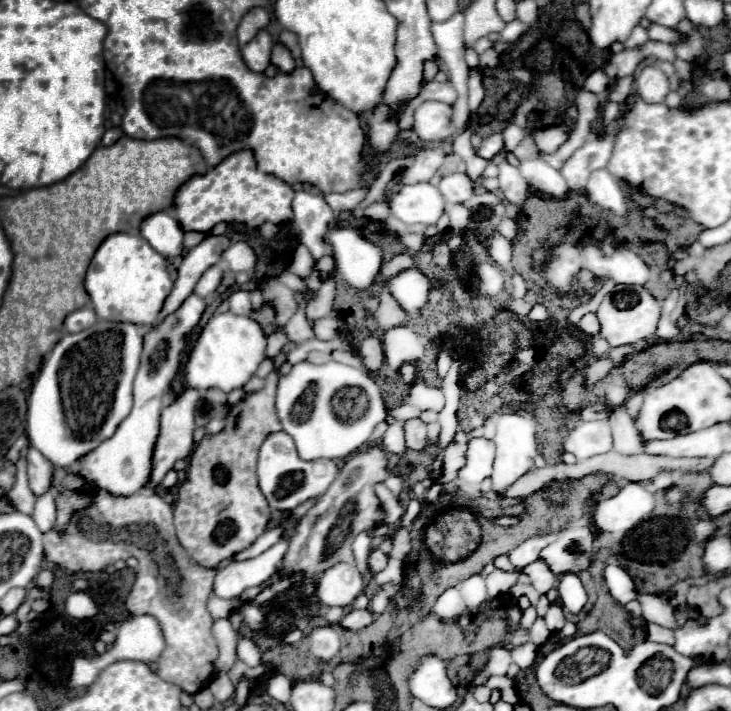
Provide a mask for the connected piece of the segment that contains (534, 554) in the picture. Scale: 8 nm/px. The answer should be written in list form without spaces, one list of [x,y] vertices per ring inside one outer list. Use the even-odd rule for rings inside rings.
[[[531,536],[513,550],[509,560],[511,560],[513,566],[527,566],[527,564],[531,564],[531,562],[535,562],[539,558],[539,554],[541,554],[541,550],[545,546],[549,546],[547,536]]]

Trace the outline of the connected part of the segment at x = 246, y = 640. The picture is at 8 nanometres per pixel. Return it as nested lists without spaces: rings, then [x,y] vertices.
[[[249,636],[237,638],[237,658],[243,660],[247,666],[257,666],[261,662],[261,652],[257,652],[257,644]]]

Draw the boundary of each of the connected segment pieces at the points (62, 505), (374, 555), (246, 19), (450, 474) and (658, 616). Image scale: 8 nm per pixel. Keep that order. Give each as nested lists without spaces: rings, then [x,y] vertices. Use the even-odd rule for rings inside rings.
[[[59,490],[55,496],[57,502],[57,530],[63,530],[65,524],[69,522],[73,510],[85,508],[87,506],[87,498],[85,496],[77,496],[77,494],[69,494],[67,490]]]
[[[373,550],[369,554],[369,568],[373,572],[381,572],[385,566],[387,566],[387,556],[381,550]]]
[[[251,8],[239,22],[237,26],[237,38],[239,44],[243,46],[245,42],[249,42],[249,38],[253,38],[253,34],[257,34],[257,30],[265,28],[269,24],[269,14],[265,12],[265,8]]]
[[[457,432],[453,442],[447,446],[445,450],[445,464],[443,464],[443,476],[439,478],[439,482],[443,484],[451,484],[457,478],[457,470],[465,464],[465,442],[467,442],[467,434],[465,432]]]
[[[639,592],[637,594],[637,602],[641,604],[641,614],[647,622],[665,626],[665,628],[677,628],[681,626],[681,622],[685,622],[685,612],[677,612],[665,596],[657,596],[657,594],[645,594]]]

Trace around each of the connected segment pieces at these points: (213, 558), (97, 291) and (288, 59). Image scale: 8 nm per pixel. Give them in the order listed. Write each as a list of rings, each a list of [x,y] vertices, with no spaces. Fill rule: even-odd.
[[[281,370],[281,372],[271,372],[271,374],[265,378],[265,386],[263,386],[259,392],[247,394],[241,402],[237,402],[235,406],[231,406],[227,418],[233,418],[233,420],[227,422],[227,426],[221,430],[221,434],[215,434],[215,436],[211,436],[211,438],[203,438],[203,440],[195,446],[195,450],[193,450],[193,454],[191,454],[191,458],[189,458],[187,480],[179,486],[177,496],[175,496],[175,530],[177,530],[177,538],[179,538],[181,546],[183,546],[183,548],[187,550],[187,554],[189,554],[197,564],[201,564],[201,566],[217,566],[219,562],[223,562],[223,560],[235,556],[237,552],[249,548],[249,546],[265,532],[265,528],[267,528],[267,524],[269,524],[269,520],[271,520],[271,510],[269,510],[267,498],[261,494],[261,488],[259,488],[259,482],[257,482],[257,454],[259,454],[261,442],[263,442],[271,432],[279,432],[279,430],[281,430],[281,420],[279,420],[279,414],[277,414],[277,408],[275,408],[275,394],[277,394],[279,378],[281,378],[279,374],[283,374],[283,372],[285,372],[285,370]]]
[[[129,232],[109,234],[97,248],[85,274],[85,292],[89,294],[93,310],[99,320],[109,322],[151,326],[157,320],[157,310],[161,310],[161,302],[171,288],[173,280],[165,268],[165,258],[157,254],[145,238]]]
[[[275,44],[273,54],[271,54],[271,62],[279,68],[279,72],[283,74],[291,74],[295,70],[295,60],[289,54],[289,50],[285,50],[281,44]]]

